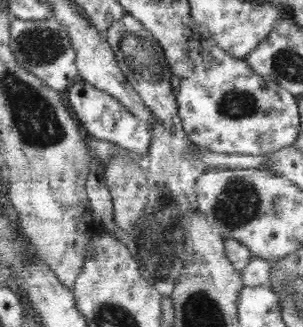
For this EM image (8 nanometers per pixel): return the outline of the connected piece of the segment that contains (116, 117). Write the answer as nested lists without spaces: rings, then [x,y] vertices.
[[[77,80],[68,89],[68,106],[76,114],[80,128],[87,130],[88,136],[117,144],[122,149],[128,149],[141,155],[148,154],[151,143],[151,129],[148,123],[137,119],[119,100],[108,92],[104,92],[88,82]]]

